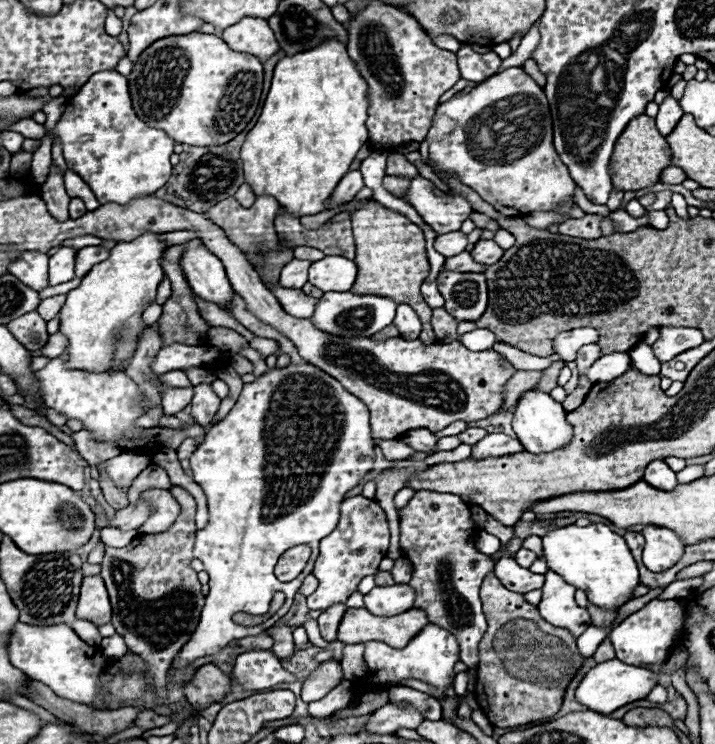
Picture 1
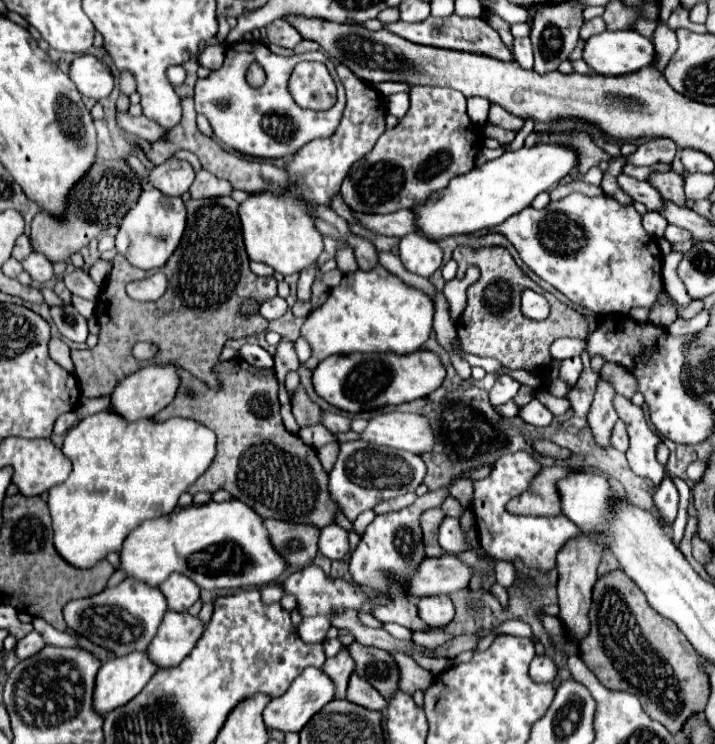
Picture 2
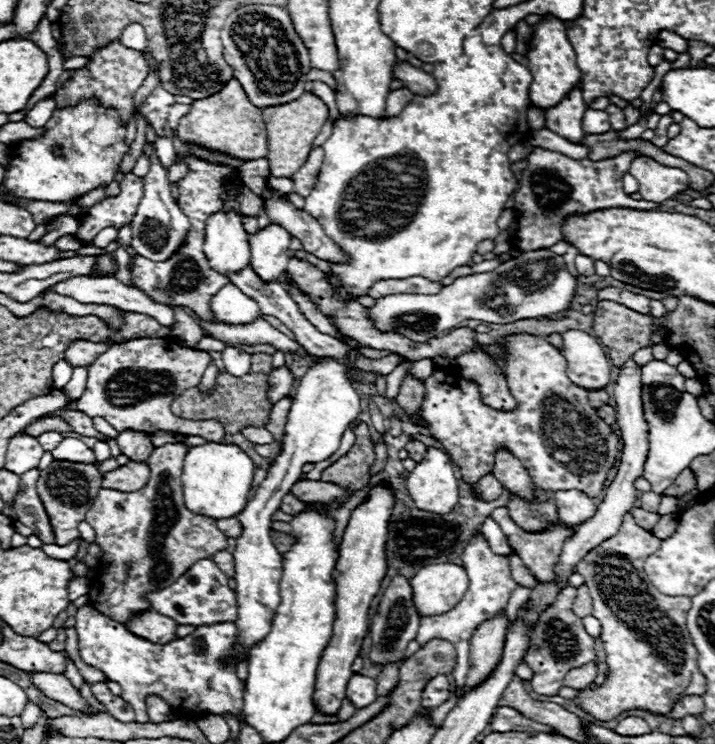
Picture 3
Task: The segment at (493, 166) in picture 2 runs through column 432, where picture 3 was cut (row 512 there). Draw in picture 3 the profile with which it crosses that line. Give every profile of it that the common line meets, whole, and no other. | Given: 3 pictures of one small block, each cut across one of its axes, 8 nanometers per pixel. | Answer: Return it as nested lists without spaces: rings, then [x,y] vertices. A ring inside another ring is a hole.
[[[208,442],[204,446],[192,446],[186,454],[182,472],[182,494],[186,508],[214,520],[236,516],[248,502],[252,472],[254,462],[234,444]]]

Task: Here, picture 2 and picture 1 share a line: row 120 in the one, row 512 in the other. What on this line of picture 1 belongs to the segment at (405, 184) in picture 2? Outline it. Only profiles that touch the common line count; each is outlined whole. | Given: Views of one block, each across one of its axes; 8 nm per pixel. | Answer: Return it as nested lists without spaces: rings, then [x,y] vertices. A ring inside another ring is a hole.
[[[420,490],[420,492],[416,492],[416,494],[412,496],[412,500],[400,510],[400,550],[402,550],[402,556],[408,558],[408,560],[412,562],[412,568],[414,568],[410,586],[412,586],[412,588],[416,590],[416,594],[418,594],[418,596],[416,596],[416,608],[422,608],[422,610],[428,614],[428,620],[430,620],[432,624],[436,624],[436,626],[440,626],[440,628],[444,628],[444,630],[450,630],[450,632],[456,636],[456,640],[458,640],[458,644],[460,644],[460,660],[462,660],[468,668],[476,668],[476,664],[478,664],[478,642],[480,642],[480,638],[482,638],[484,632],[486,632],[486,618],[484,618],[484,614],[482,614],[482,602],[480,602],[480,596],[478,596],[478,594],[480,594],[480,586],[482,586],[484,576],[494,570],[492,558],[476,550],[476,546],[474,546],[476,534],[478,534],[478,528],[476,528],[476,524],[474,524],[474,520],[472,520],[470,504],[464,502],[464,500],[462,500],[460,496],[456,496],[456,494],[440,494],[440,492]]]

